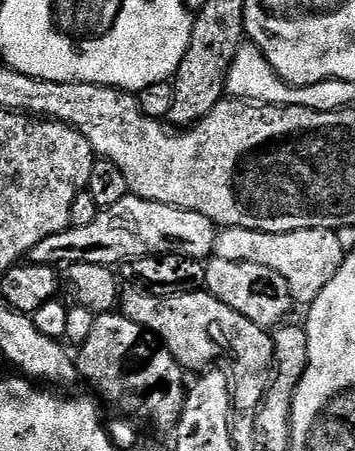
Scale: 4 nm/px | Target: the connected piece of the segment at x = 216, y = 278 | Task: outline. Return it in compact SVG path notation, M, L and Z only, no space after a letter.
M215 257L205 262L204 268L204 287L208 292L232 309L238 309L244 317L250 317L250 321L254 321L259 327L275 328L291 316L288 314L292 311L294 296L282 273L274 273L274 269L266 269L266 265L250 265L250 261L226 261Z

